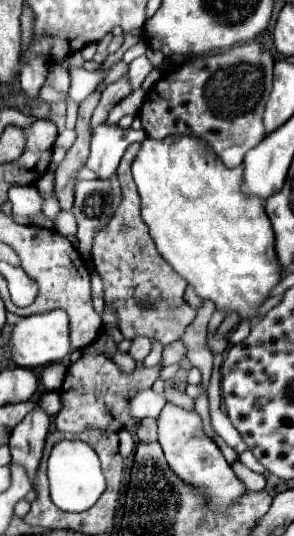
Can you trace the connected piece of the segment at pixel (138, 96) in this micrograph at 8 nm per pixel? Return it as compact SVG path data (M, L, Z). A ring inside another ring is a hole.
M142 87L136 89L123 98L123 102L119 102L119 104L115 104L115 106L111 108L107 122L115 122L115 124L117 124L121 116L125 116L125 114L137 114L145 101L145 97L146 92Z

